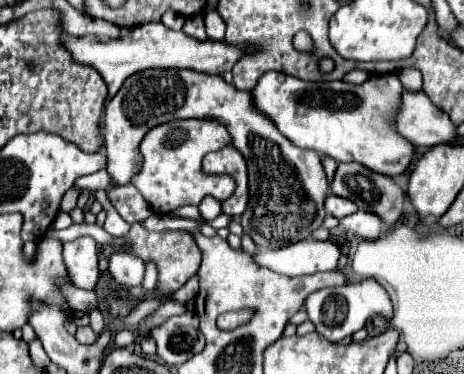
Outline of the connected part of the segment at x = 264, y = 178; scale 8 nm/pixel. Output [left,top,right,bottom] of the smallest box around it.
[103,70,327,248]

